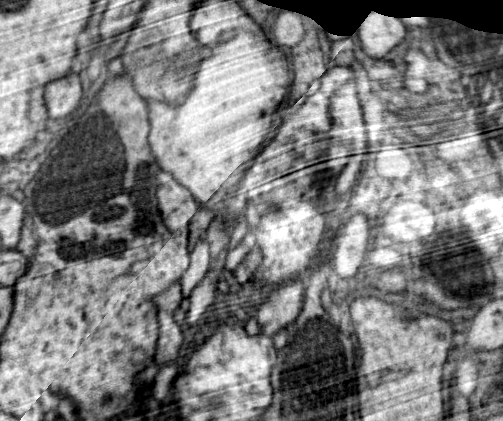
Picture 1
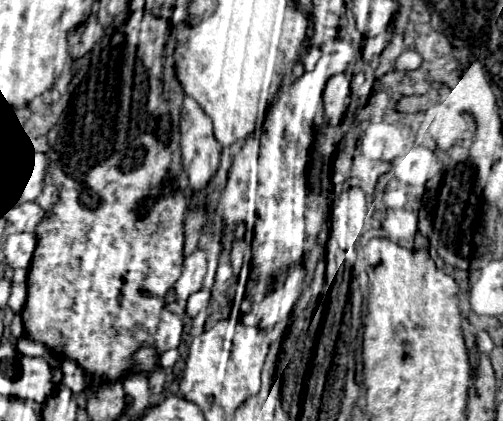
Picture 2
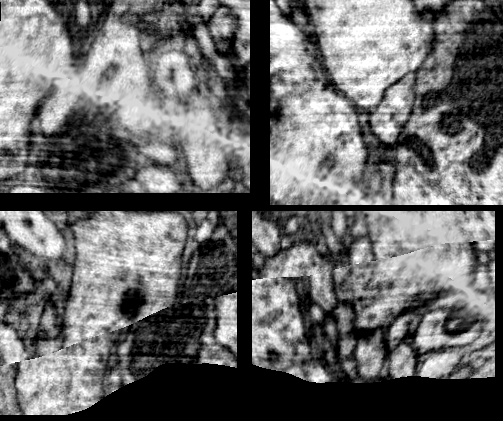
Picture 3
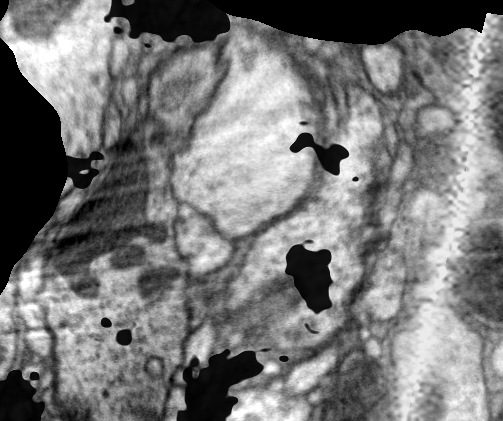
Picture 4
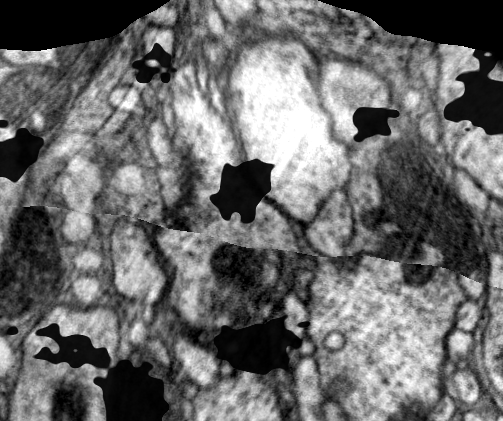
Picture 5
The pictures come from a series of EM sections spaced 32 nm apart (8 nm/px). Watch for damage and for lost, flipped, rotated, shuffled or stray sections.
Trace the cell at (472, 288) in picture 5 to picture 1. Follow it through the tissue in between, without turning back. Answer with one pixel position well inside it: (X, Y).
(7, 218)

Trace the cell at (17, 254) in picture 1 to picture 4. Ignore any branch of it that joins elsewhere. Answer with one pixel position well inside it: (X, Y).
(32, 313)

